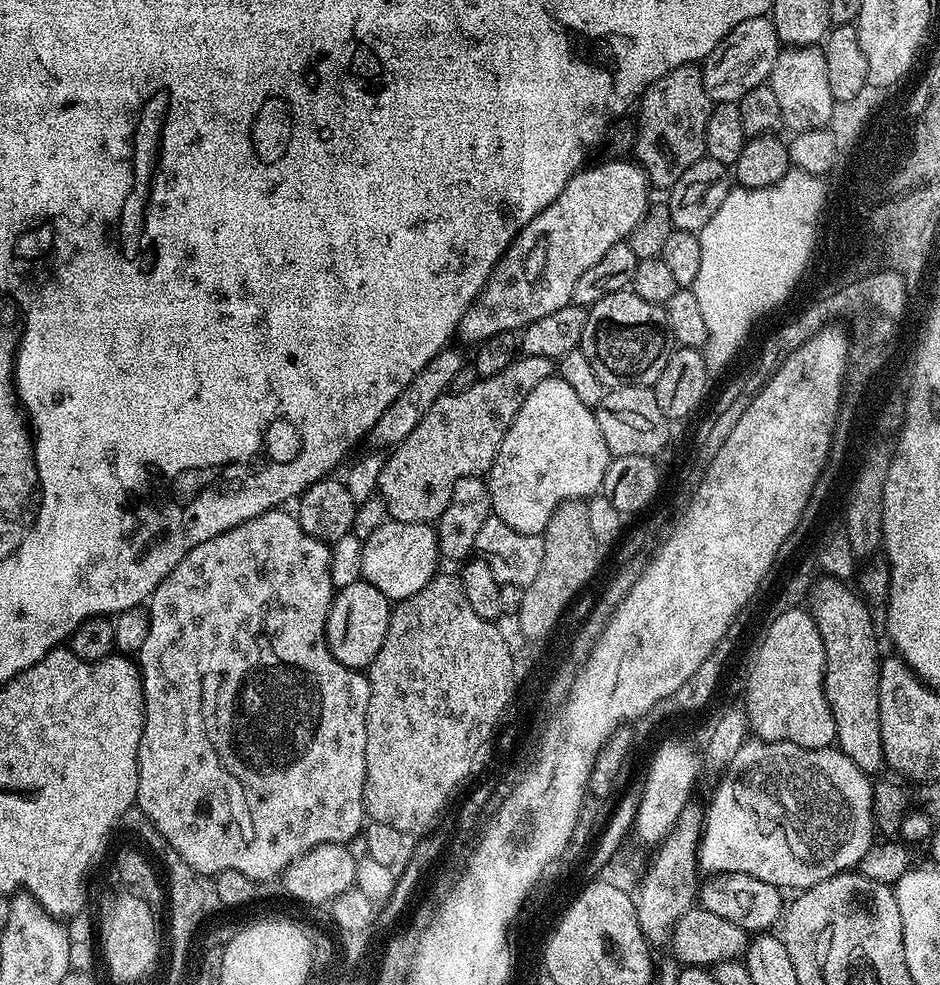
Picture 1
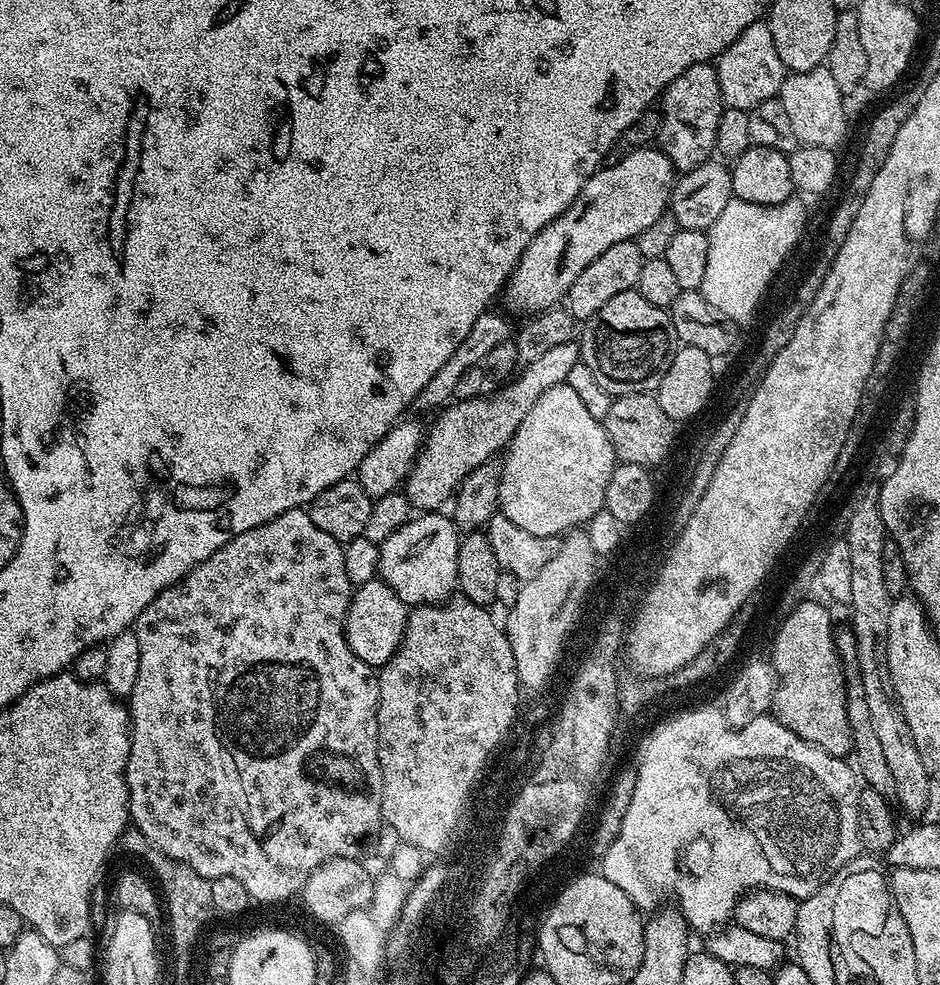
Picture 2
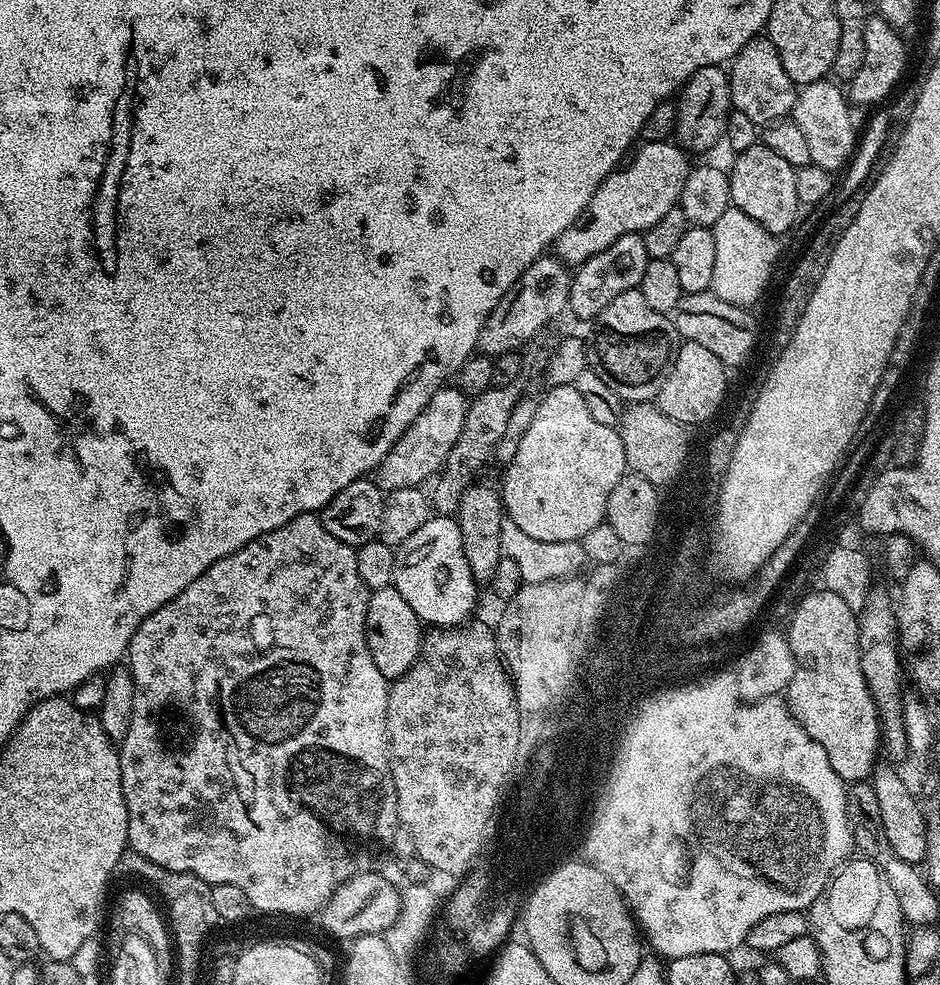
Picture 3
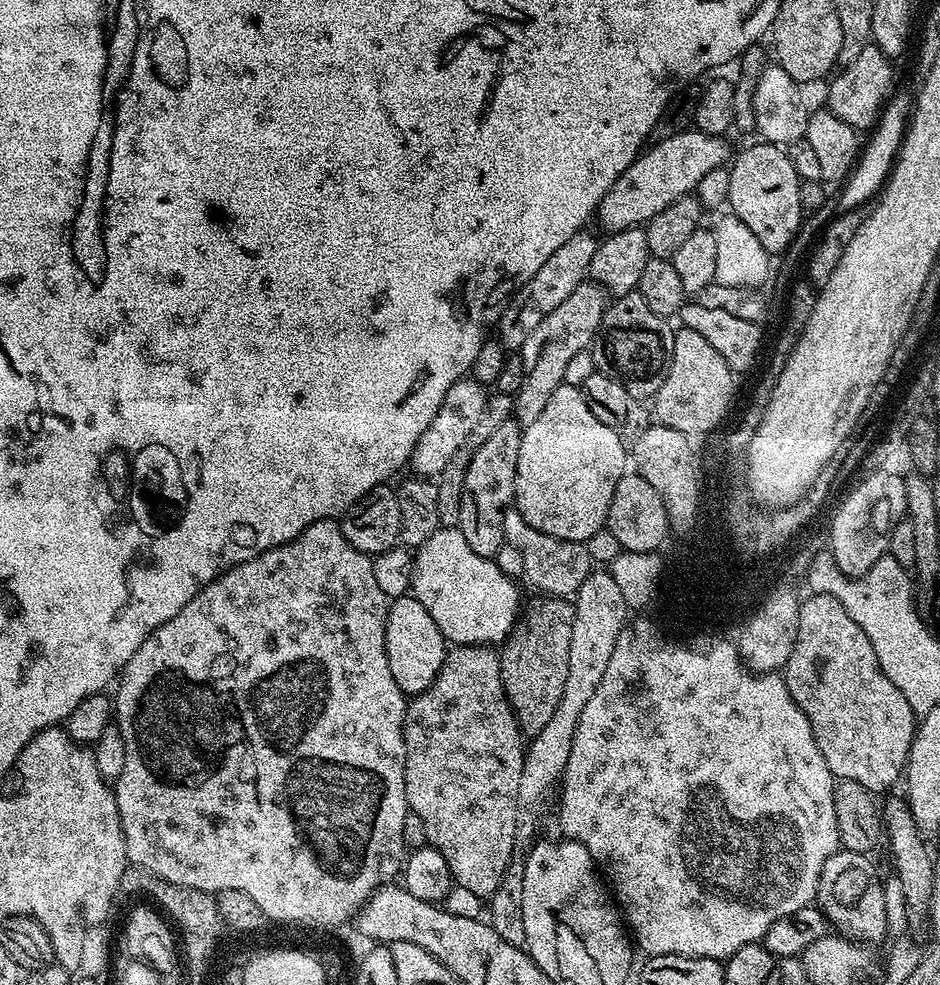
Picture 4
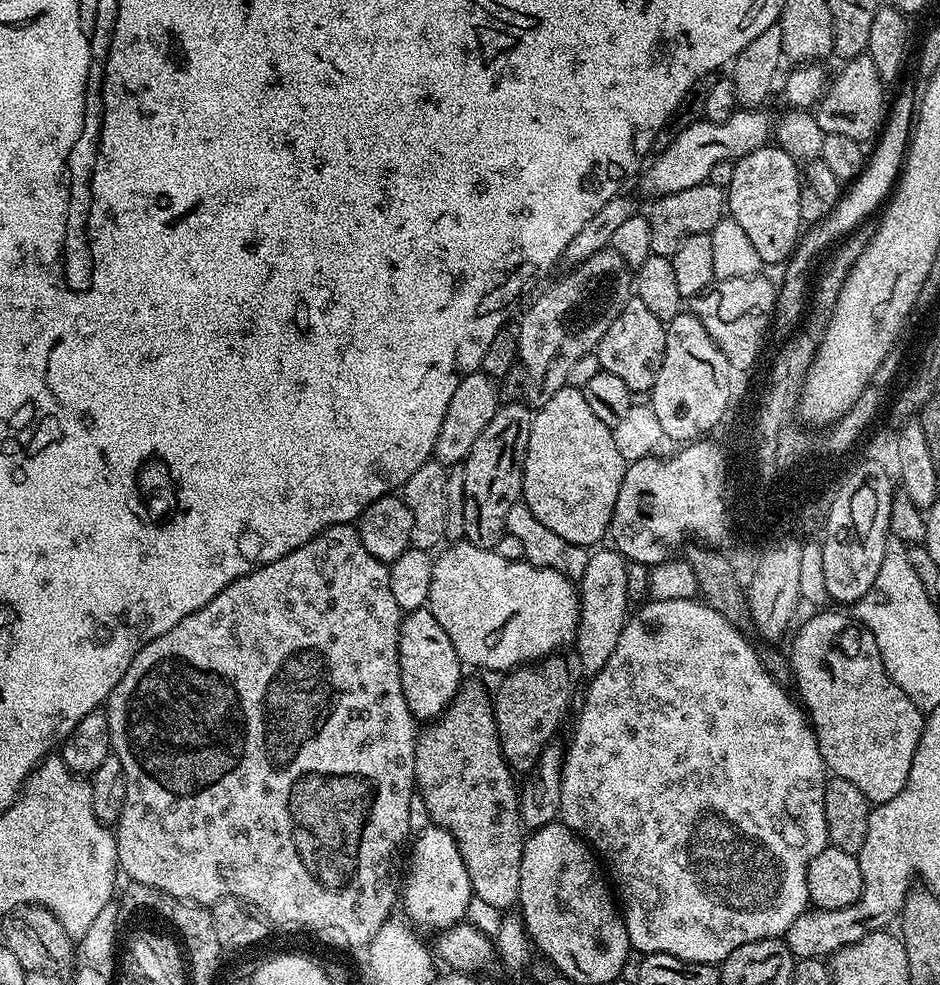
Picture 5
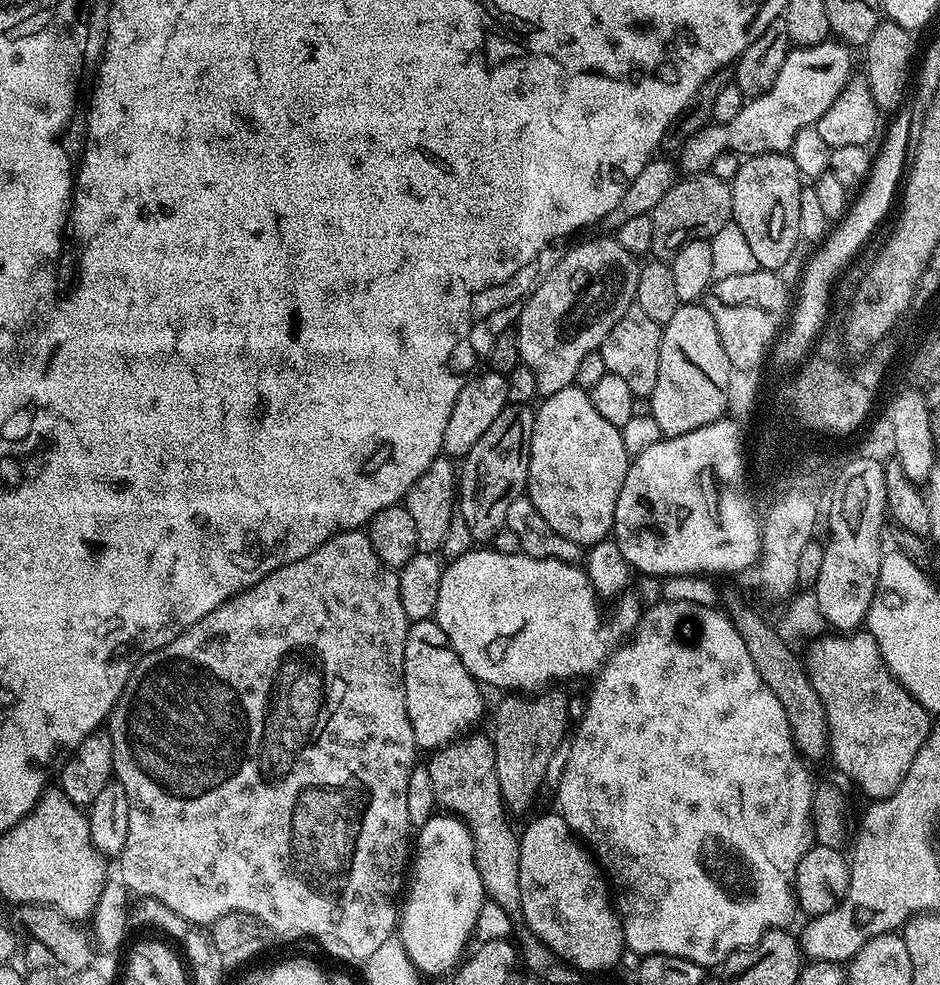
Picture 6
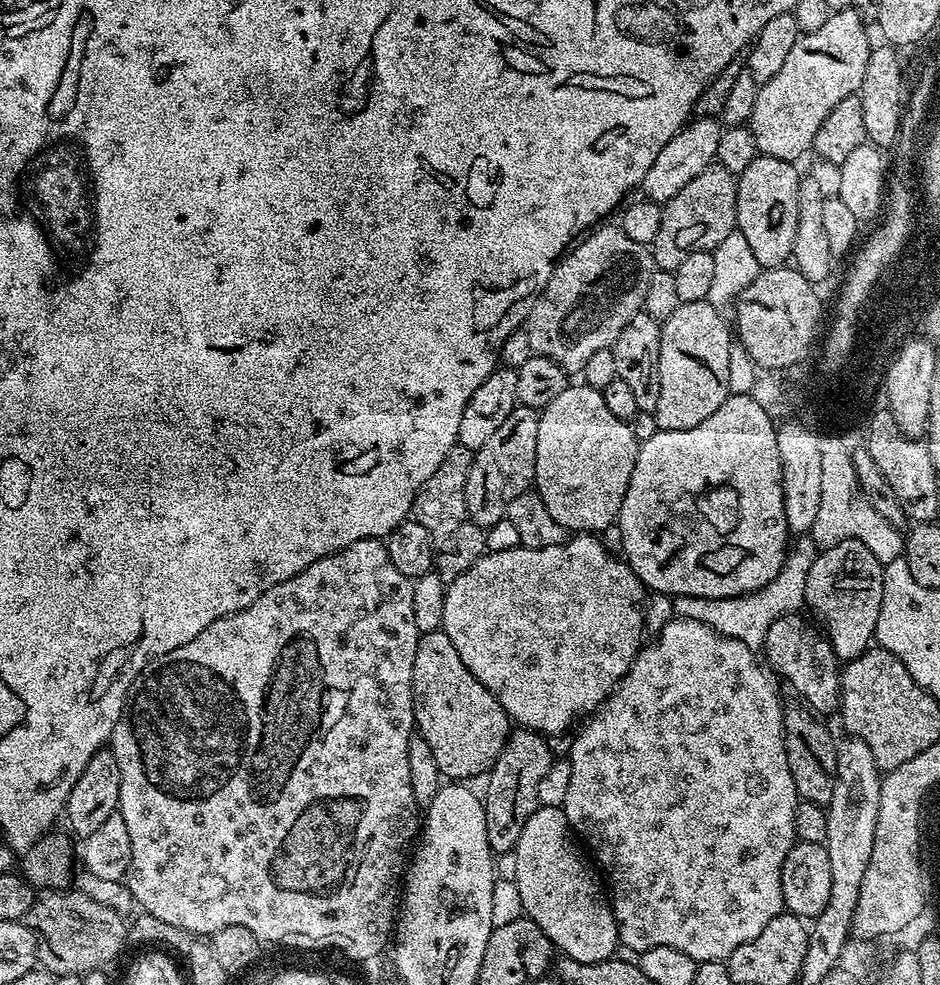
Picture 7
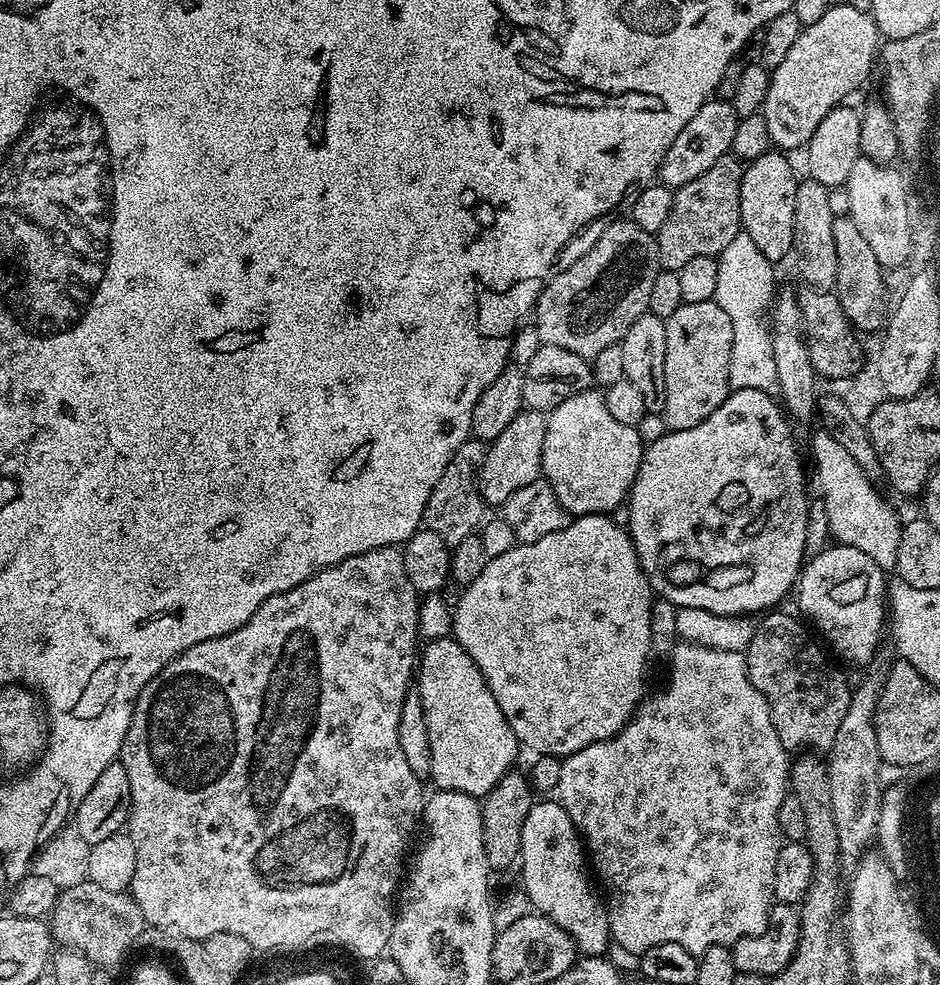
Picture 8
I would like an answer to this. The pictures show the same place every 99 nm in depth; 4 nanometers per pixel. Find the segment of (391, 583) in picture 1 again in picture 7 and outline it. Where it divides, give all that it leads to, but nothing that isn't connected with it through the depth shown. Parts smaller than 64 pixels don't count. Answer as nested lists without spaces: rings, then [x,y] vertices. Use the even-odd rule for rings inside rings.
[[[576,534],[565,544],[558,546],[545,548],[521,546],[501,552],[486,551],[464,574],[459,574],[458,578],[454,578],[452,583],[447,585],[440,627],[446,634],[446,638],[454,642],[454,650],[458,650],[458,658],[462,658],[466,670],[470,670],[470,674],[474,674],[474,678],[478,678],[478,682],[482,682],[482,686],[486,686],[486,690],[494,694],[502,710],[506,710],[509,721],[515,722],[519,727],[529,728],[532,732],[539,732],[545,738],[553,738],[552,736],[562,735],[571,726],[572,720],[595,713],[630,670],[634,658],[640,653],[646,640],[644,637],[644,595],[646,595],[645,586],[636,577],[627,560],[609,551],[599,535]]]

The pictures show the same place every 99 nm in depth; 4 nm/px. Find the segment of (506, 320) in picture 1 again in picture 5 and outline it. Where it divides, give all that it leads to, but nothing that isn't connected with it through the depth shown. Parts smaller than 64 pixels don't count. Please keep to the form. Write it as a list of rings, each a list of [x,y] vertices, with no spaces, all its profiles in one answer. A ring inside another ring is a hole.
[[[737,110],[724,124],[714,124],[711,120],[705,118],[700,123],[690,126],[686,130],[682,130],[682,134],[678,134],[674,139],[667,141],[660,152],[660,157],[656,161],[649,163],[643,169],[642,175],[639,177],[640,188],[646,195],[651,198],[659,198],[661,196],[669,196],[670,194],[678,194],[678,190],[690,190],[690,186],[698,186],[707,181],[710,170],[714,166],[718,166],[718,162],[726,162],[741,160],[746,154],[750,154],[755,148],[763,148],[770,140],[770,124],[768,128],[767,111],[764,110]]]

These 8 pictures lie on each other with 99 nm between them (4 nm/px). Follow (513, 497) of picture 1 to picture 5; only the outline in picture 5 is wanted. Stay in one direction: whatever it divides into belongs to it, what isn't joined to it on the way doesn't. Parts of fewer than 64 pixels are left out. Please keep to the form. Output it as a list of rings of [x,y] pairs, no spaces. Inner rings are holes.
[[[571,386],[559,388],[532,417],[530,442],[524,459],[524,490],[522,503],[530,506],[534,518],[542,526],[554,530],[558,538],[566,538],[571,544],[596,546],[600,539],[609,535],[614,514],[614,502],[618,502],[618,490],[622,486],[626,459],[616,445],[613,429],[607,428],[590,410],[587,395],[581,389]]]

